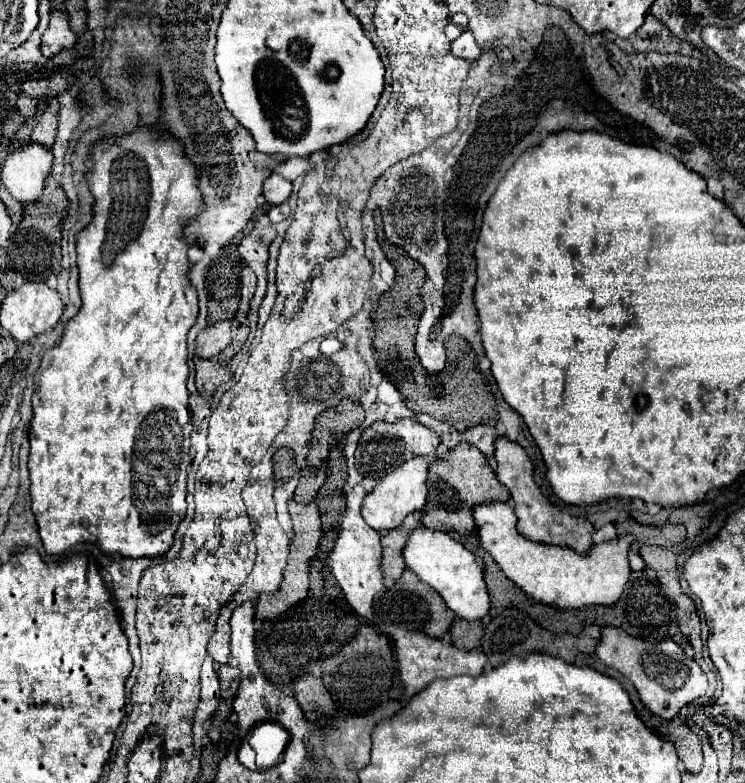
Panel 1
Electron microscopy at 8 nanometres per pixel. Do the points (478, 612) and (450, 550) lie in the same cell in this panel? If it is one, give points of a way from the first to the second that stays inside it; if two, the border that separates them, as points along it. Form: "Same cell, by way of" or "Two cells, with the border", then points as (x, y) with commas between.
Same cell, by way of (478, 608), (454, 580)

